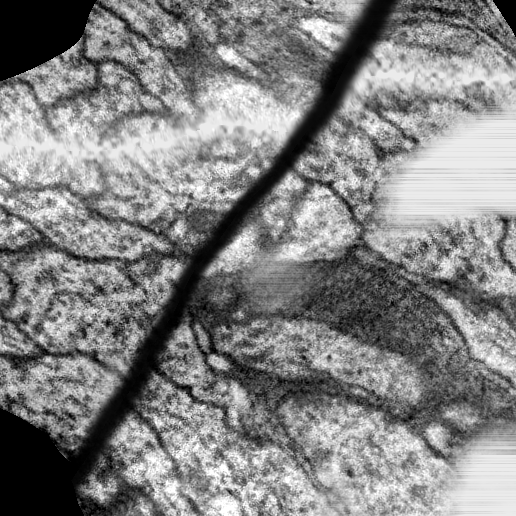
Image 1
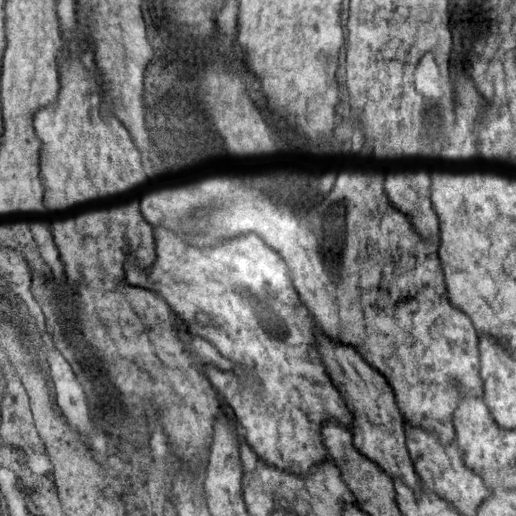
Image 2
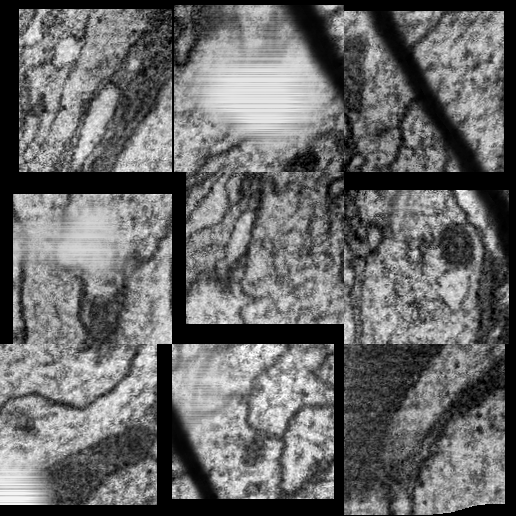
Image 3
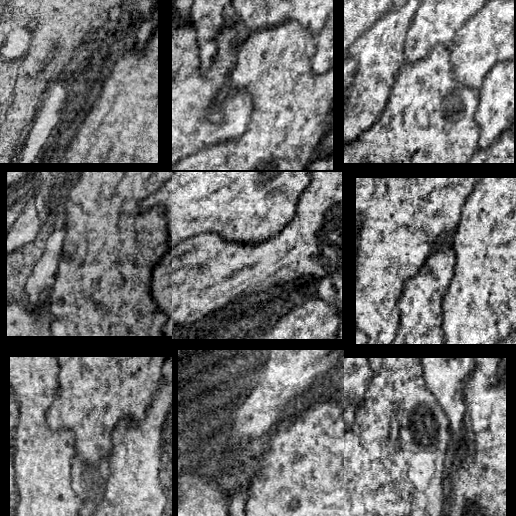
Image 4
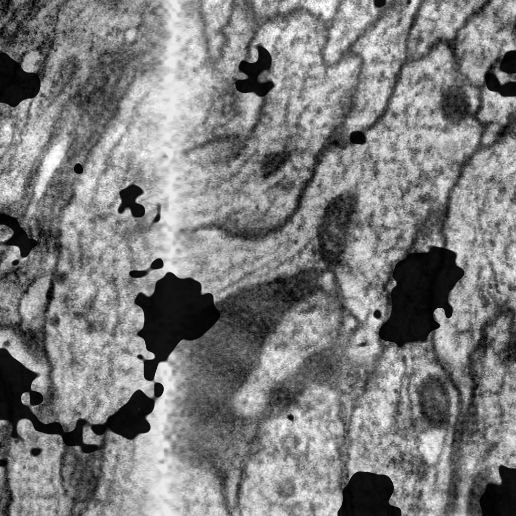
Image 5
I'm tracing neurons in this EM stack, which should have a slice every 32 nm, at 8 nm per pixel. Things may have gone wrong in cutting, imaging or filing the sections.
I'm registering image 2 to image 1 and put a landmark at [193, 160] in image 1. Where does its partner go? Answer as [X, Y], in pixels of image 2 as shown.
[240, 370]

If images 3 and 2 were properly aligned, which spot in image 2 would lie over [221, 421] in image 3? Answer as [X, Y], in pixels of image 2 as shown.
[429, 421]

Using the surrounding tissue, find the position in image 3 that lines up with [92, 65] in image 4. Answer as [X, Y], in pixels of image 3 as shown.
[144, 74]

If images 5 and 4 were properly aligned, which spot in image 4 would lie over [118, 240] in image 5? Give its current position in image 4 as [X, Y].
[123, 220]

